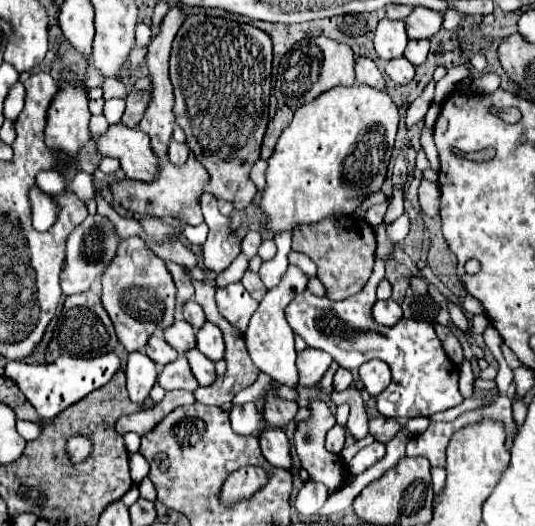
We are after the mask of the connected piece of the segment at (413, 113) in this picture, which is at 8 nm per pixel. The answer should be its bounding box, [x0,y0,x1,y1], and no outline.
[405,80,436,128]

